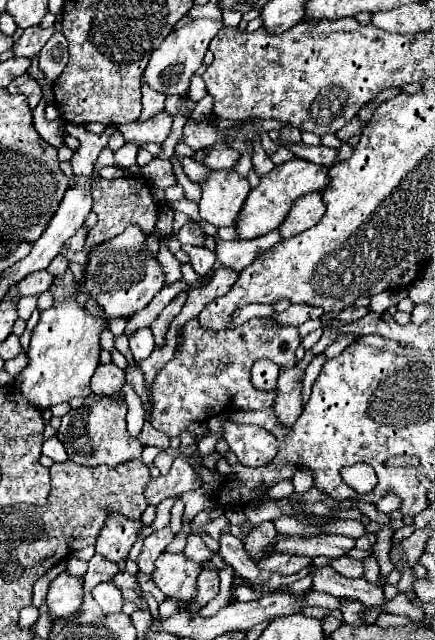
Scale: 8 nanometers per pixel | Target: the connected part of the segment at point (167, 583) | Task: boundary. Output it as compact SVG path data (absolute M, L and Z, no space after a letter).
M160 553L160 557L154 561L154 573L152 581L156 587L176 599L192 599L196 595L196 577L202 569L190 569L190 559L184 557L184 553Z

